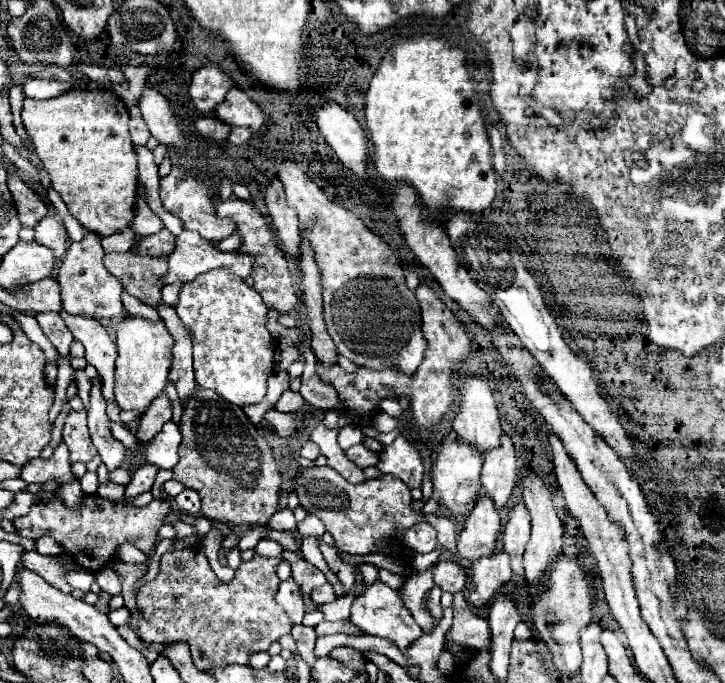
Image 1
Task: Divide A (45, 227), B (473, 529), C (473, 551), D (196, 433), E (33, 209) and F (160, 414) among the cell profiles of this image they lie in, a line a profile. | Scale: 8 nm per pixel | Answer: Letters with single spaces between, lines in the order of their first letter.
A
B C
D
E
F

